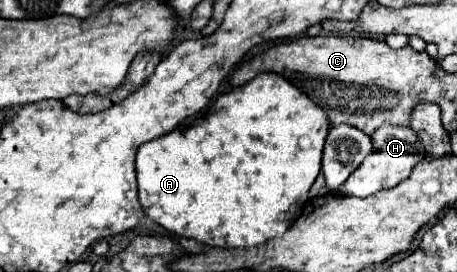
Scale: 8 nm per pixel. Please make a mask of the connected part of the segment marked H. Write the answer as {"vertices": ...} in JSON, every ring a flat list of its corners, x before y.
{"vertices":[[383,125,383,127,379,127,371,135,371,139,373,139,373,151,349,175,349,179,341,185,341,189,337,189,337,193,341,193,341,195,353,195,353,197,369,197,369,195,373,195,373,193,377,193,381,189,395,187,397,183,401,183,403,179,407,179,409,173,411,173,411,169,417,165,417,161,421,161,425,157,425,149,423,149,421,141,417,139,417,135,409,127]]}

